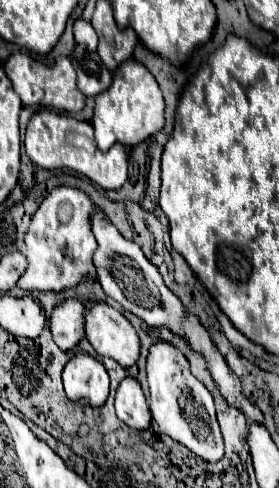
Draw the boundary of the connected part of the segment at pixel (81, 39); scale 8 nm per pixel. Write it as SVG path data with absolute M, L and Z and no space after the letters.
M78 17L74 21L74 39L78 45L90 49L90 51L96 51L96 45L98 45L98 35L94 31L94 27L90 25L90 21Z

